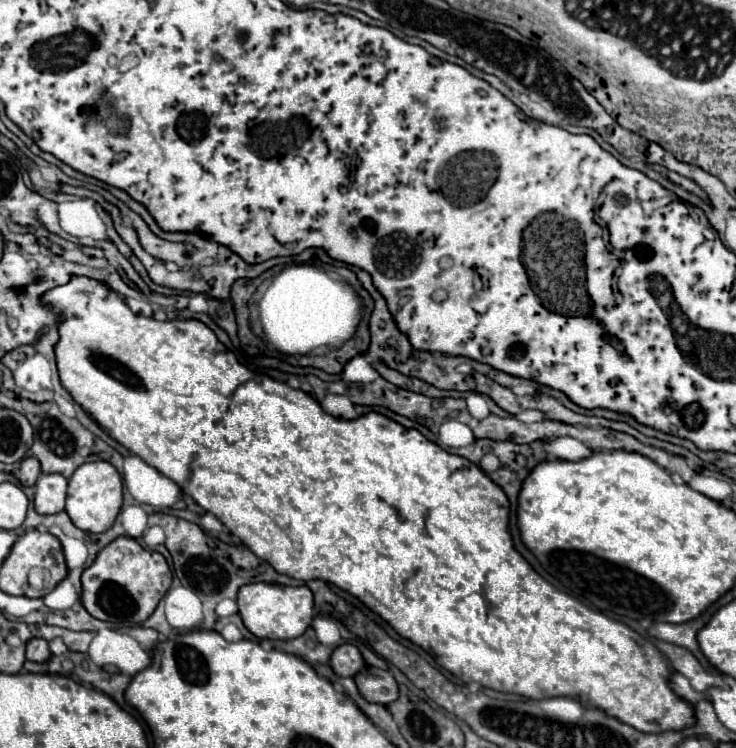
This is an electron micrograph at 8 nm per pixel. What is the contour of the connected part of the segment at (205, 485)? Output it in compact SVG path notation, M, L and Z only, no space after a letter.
M72 276L66 284L42 294L40 300L44 306L58 310L60 316L60 340L54 346L54 354L60 384L72 396L72 400L78 402L86 414L94 416L100 428L108 432L114 440L118 440L124 448L140 456L164 476L172 478L188 496L194 498L198 506L214 514L232 534L236 534L248 548L252 548L258 558L266 560L276 572L298 580L320 578L354 594L370 610L380 614L400 636L408 638L424 650L430 648L436 654L438 664L454 676L460 676L466 684L478 682L480 686L498 692L512 692L534 700L542 700L542 696L576 696L582 702L604 710L608 716L614 716L644 732L682 730L684 726L692 726L692 706L684 698L676 696L668 686L670 672L664 656L656 650L654 644L650 644L626 624L612 620L602 612L584 606L576 598L556 590L540 574L536 574L530 564L514 550L512 536L508 532L510 502L508 498L504 498L500 486L496 486L484 474L484 470L480 470L480 466L472 466L472 462L468 462L466 458L448 454L438 444L426 440L418 430L404 428L402 424L378 412L368 412L354 420L334 418L322 410L322 406L316 398L312 398L312 394L300 388L290 388L286 382L278 382L266 374L254 374L252 370L248 370L236 360L230 350L226 350L226 346L218 342L216 334L200 320L176 318L158 322L154 318L136 314L128 308L128 304L118 292L108 288L106 282L98 282L86 276Z

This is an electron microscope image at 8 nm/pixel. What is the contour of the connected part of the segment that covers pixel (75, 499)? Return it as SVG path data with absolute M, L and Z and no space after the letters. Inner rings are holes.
M86 462L68 478L66 514L84 532L106 532L122 506L122 476L110 462Z

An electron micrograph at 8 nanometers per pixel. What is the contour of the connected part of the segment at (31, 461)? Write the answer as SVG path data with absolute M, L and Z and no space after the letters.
M26 456L22 460L22 466L20 466L20 474L18 474L18 480L22 486L34 486L38 476L40 476L40 462L34 458L34 456Z

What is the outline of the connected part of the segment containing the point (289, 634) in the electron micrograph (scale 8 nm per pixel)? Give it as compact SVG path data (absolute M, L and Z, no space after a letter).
M246 584L238 594L238 608L244 626L258 638L290 640L306 632L314 618L314 598L308 586L282 586L282 584Z

